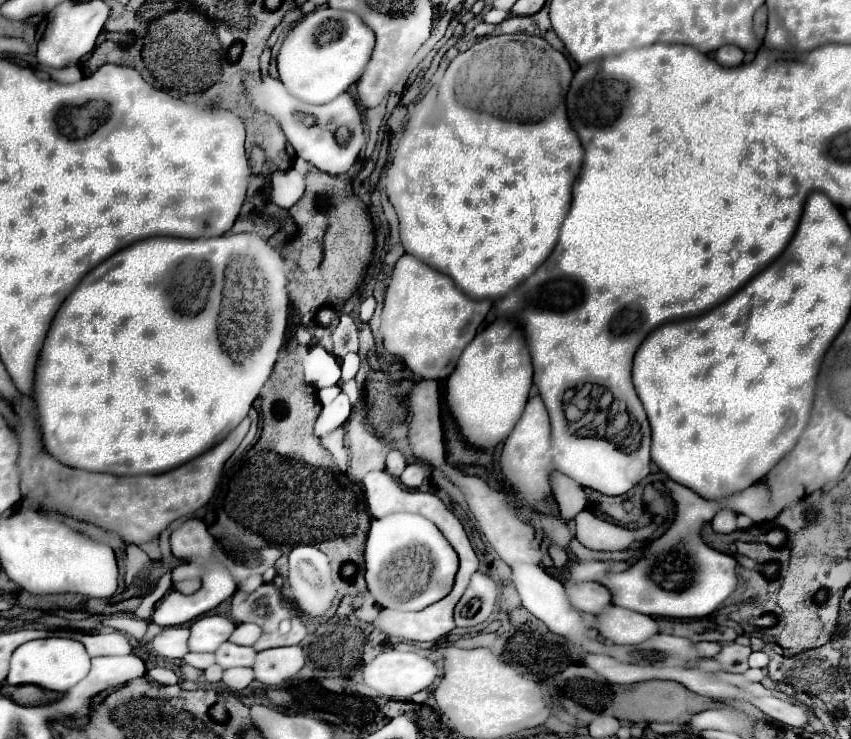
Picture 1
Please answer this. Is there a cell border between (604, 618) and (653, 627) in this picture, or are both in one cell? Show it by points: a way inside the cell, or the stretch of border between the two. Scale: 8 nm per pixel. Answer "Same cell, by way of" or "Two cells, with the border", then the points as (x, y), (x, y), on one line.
Same cell, by way of (629, 622)

